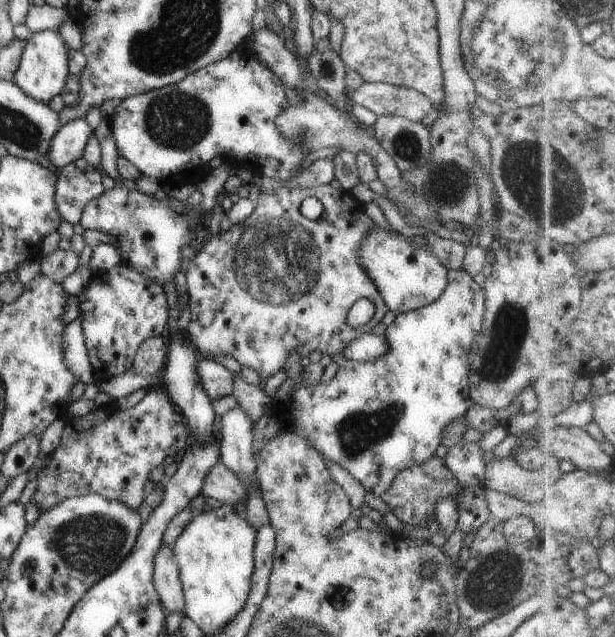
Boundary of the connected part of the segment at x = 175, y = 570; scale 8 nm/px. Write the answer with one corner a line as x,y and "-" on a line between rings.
161,542
155,555
154,585
162,606
167,614
183,613
185,616
185,597
179,575
179,566
175,561
173,546

